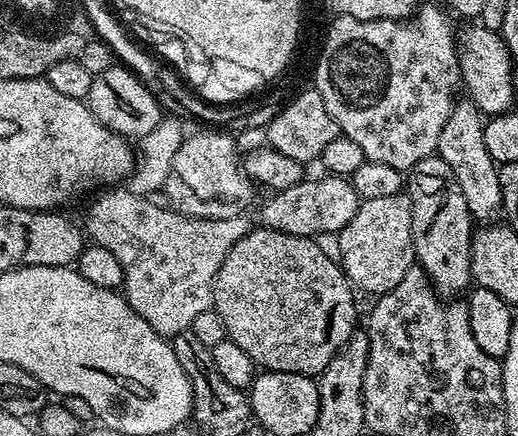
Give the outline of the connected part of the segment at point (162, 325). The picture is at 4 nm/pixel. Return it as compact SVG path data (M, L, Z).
M125 186L106 189L99 195L90 204L83 224L94 243L103 245L111 254L115 254L115 258L119 258L119 266L123 266L125 275L125 299L161 336L174 338L188 333L195 318L210 311L213 283L219 266L223 266L223 258L227 258L231 246L235 246L235 242L239 242L251 230L248 215L233 214L228 217L230 220L200 220L197 216L180 216L169 208L152 204L152 199L137 195Z

